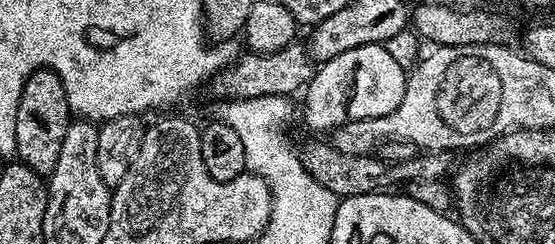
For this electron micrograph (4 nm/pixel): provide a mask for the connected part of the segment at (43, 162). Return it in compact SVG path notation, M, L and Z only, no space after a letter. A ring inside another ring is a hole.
M39 69L30 75L22 91L16 116L16 157L34 172L50 175L56 169L58 155L62 151L62 139L70 124L70 110L66 99L66 87L52 69Z

